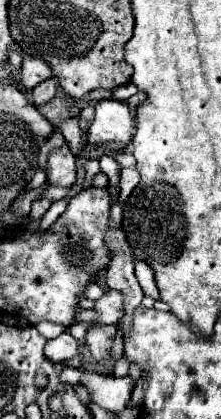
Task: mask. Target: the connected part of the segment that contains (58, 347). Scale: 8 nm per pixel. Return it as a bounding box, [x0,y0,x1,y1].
[45,331,81,361]

